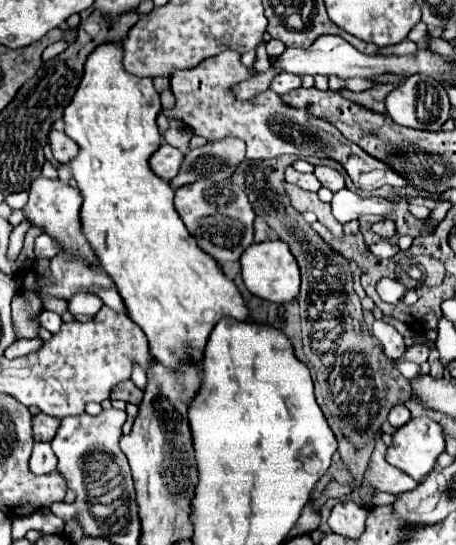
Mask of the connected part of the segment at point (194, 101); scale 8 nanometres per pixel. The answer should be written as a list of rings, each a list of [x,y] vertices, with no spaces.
[[[224,50],[214,58],[206,58],[198,66],[190,70],[178,70],[170,78],[170,88],[176,96],[176,106],[172,110],[164,110],[168,118],[178,118],[184,122],[194,134],[204,136],[206,140],[222,140],[222,138],[240,138],[248,146],[248,158],[276,158],[280,154],[296,154],[300,158],[316,156],[316,158],[334,158],[338,160],[358,190],[370,192],[384,184],[402,188],[406,186],[406,178],[396,170],[380,162],[378,158],[370,158],[358,144],[346,140],[330,122],[322,118],[308,116],[306,110],[296,110],[286,106],[278,94],[266,90],[258,94],[254,100],[244,102],[236,100],[232,94],[232,86],[252,76],[252,68],[244,68],[240,64],[240,52]]]

